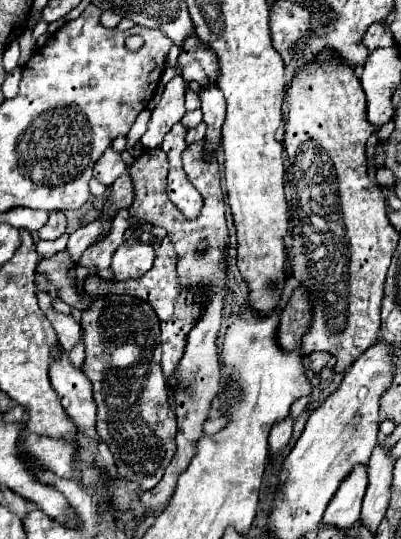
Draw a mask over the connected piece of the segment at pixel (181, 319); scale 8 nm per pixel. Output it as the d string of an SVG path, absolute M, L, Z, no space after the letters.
M168 238L162 240L162 244L156 250L156 258L154 258L154 266L150 268L150 272L146 272L142 278L138 280L126 280L126 282L116 282L116 284L106 284L100 277L89 277L83 285L84 290L88 294L108 295L109 290L112 294L130 294L136 298L142 298L146 302L152 304L152 308L156 310L158 318L160 318L160 326L162 326L162 366L164 366L164 376L168 378L168 382L174 386L174 370L178 366L178 360L182 358L184 352L184 344L186 344L186 334L190 332L192 324L198 320L200 316L200 300L196 300L196 296L192 292L182 292L178 288L178 278L176 278L176 268L174 268L174 246Z

